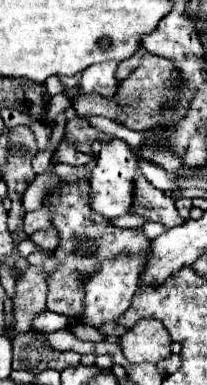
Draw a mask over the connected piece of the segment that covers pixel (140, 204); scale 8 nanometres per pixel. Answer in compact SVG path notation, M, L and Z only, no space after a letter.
M147 179L139 181L139 189L135 189L135 209L131 209L131 213L143 215L149 221L163 223L167 229L183 225L187 221L179 215L173 199L155 189Z

